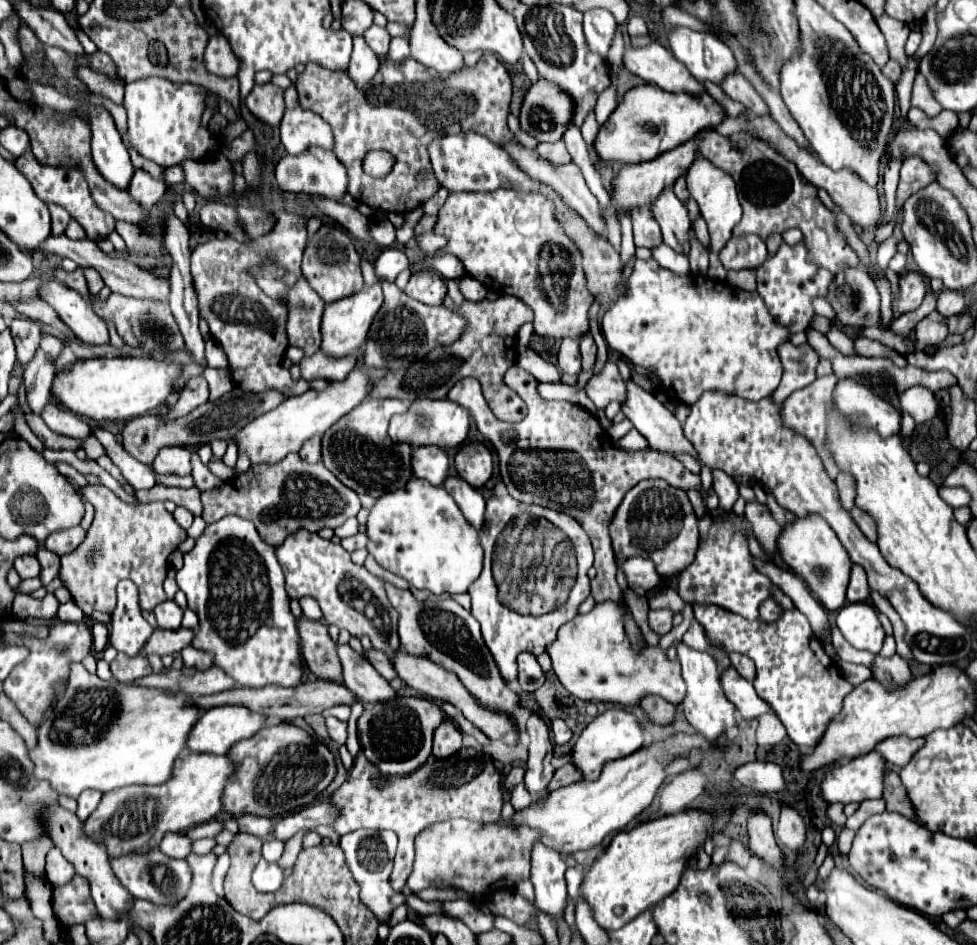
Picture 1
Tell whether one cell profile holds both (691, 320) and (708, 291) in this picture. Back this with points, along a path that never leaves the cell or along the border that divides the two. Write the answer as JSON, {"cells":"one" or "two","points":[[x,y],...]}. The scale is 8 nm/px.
{"cells":"one","points":[[691,316]]}

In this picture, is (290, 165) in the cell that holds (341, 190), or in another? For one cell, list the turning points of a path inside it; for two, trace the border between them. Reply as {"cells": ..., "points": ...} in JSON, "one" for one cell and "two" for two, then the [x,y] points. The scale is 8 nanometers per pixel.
{"cells":"one","points":[[294,162]]}

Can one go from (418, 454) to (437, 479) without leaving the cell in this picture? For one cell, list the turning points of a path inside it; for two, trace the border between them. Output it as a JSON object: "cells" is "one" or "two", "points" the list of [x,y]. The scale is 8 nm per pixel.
{"cells":"one","points":[[433,465]]}

